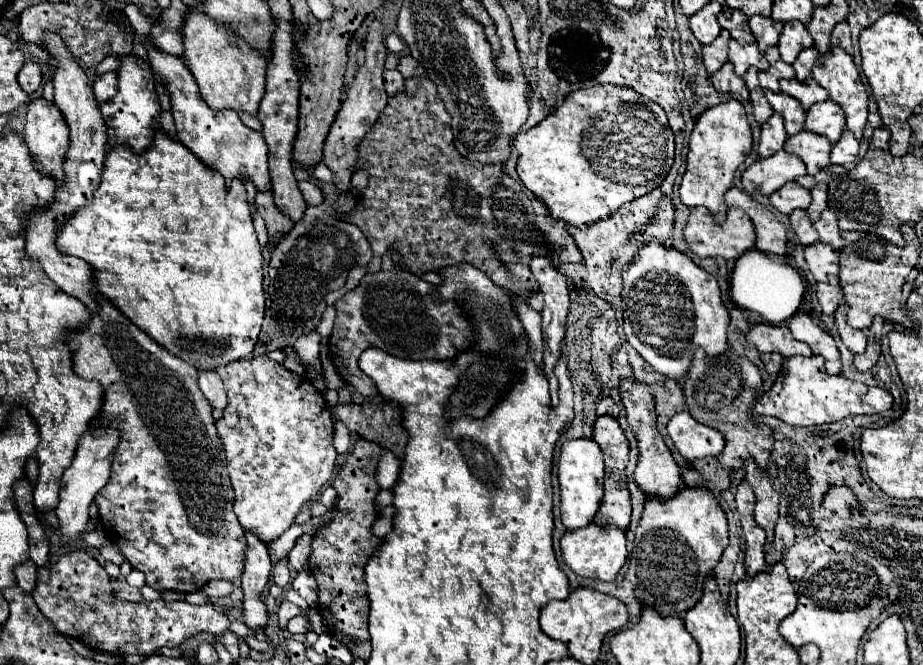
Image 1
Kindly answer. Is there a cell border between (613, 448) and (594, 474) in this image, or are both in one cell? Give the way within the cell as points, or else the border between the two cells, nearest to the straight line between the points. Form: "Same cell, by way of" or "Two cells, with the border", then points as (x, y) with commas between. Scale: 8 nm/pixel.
Two cells, with the border (593, 438), (600, 445), (605, 461), (604, 498), (601, 500), (593, 522)

